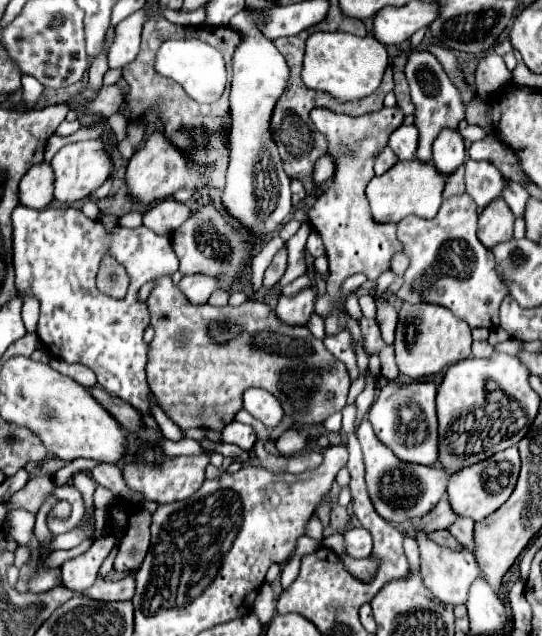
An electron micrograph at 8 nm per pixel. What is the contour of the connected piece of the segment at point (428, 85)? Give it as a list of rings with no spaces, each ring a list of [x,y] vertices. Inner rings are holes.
[[[412,51],[408,61],[406,61],[404,75],[406,75],[408,85],[410,85],[412,103],[416,107],[416,111],[414,111],[414,127],[420,133],[416,159],[422,161],[422,163],[432,163],[430,155],[432,155],[434,139],[440,135],[440,131],[458,127],[458,123],[464,119],[464,105],[462,105],[458,89],[454,87],[454,83],[450,83],[450,77],[446,75],[446,71],[438,63],[438,59],[434,59],[432,53],[428,53],[428,51]]]

